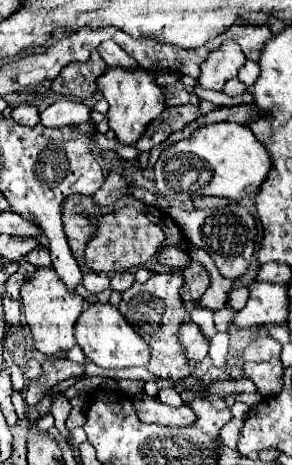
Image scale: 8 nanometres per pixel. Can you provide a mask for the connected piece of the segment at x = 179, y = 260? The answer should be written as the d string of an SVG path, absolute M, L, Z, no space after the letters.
M163 247L159 251L157 259L159 259L161 265L165 265L165 267L177 267L177 269L183 269L189 263L187 253L183 253L181 249L175 249L175 247Z

